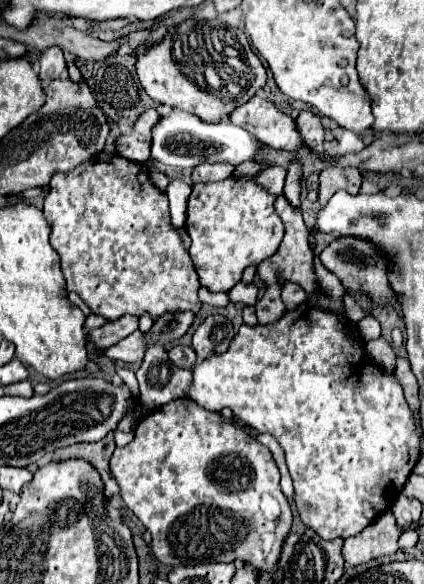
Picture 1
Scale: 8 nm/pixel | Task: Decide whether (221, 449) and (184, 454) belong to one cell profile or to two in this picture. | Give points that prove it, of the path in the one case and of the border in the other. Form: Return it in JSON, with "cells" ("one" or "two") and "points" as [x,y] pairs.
{"cells":"one","points":[[217,449]]}

